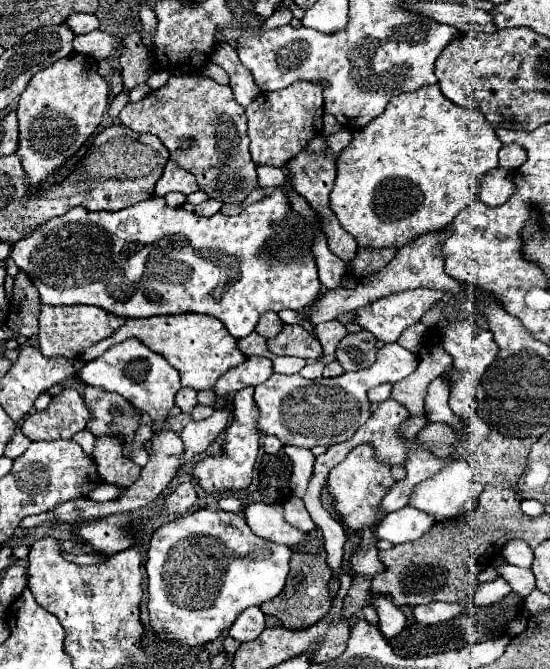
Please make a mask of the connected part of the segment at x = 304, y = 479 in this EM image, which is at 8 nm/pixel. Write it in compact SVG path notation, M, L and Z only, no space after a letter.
M284 447L284 453L292 461L292 477L290 477L292 495L302 498L306 493L306 485L310 481L316 457L308 449L300 447Z

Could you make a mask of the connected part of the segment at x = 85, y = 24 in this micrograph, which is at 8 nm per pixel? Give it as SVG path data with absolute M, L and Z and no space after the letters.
M88 13L72 15L72 17L68 17L64 23L74 31L74 35L82 35L82 33L90 33L90 31L98 29L98 19L96 19L96 15L88 15Z

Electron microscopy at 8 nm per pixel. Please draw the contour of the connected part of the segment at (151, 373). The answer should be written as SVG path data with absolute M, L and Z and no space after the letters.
M128 339L124 343L110 347L104 355L78 369L74 377L84 385L124 395L138 411L148 413L156 423L156 427L160 427L166 421L170 409L174 407L174 395L182 387L178 371L164 357L160 357L158 353L154 353L136 339Z

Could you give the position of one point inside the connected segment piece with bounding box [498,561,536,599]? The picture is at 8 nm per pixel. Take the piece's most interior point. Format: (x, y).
(522, 582)

